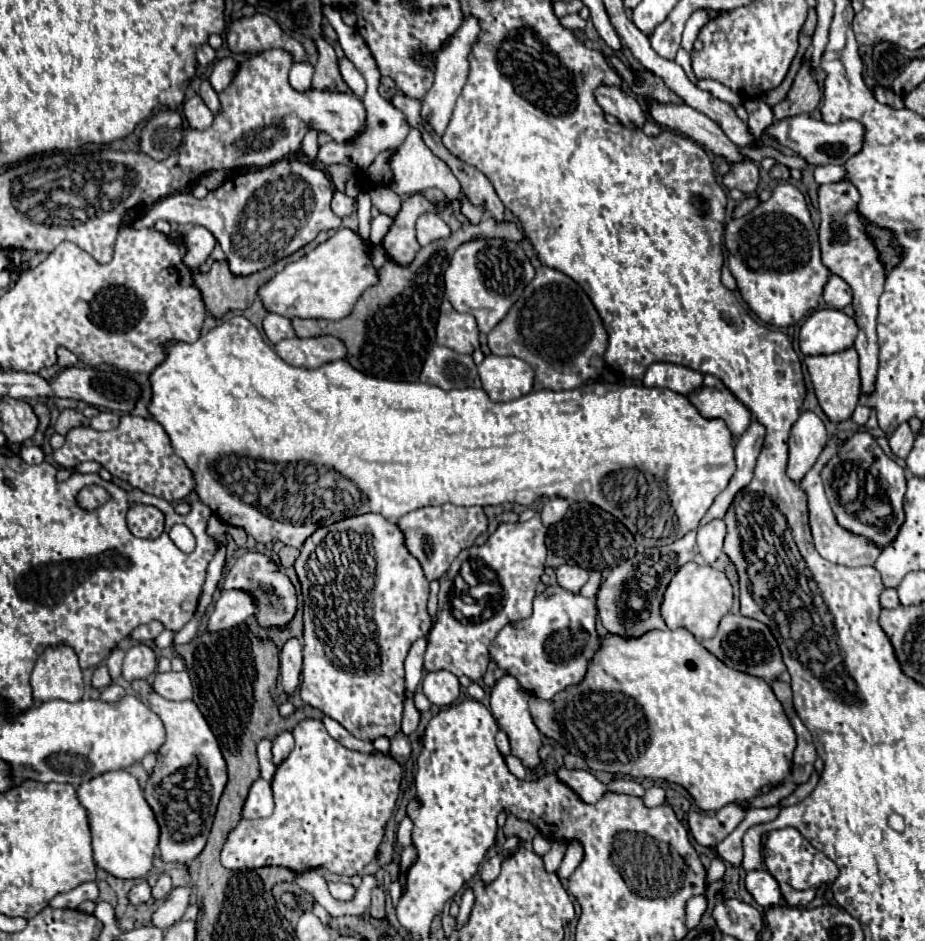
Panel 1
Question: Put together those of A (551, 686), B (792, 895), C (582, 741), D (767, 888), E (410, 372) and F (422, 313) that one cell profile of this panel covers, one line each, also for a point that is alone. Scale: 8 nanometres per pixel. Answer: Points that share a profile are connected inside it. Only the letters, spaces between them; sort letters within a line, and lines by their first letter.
A
B
C
D
E F

